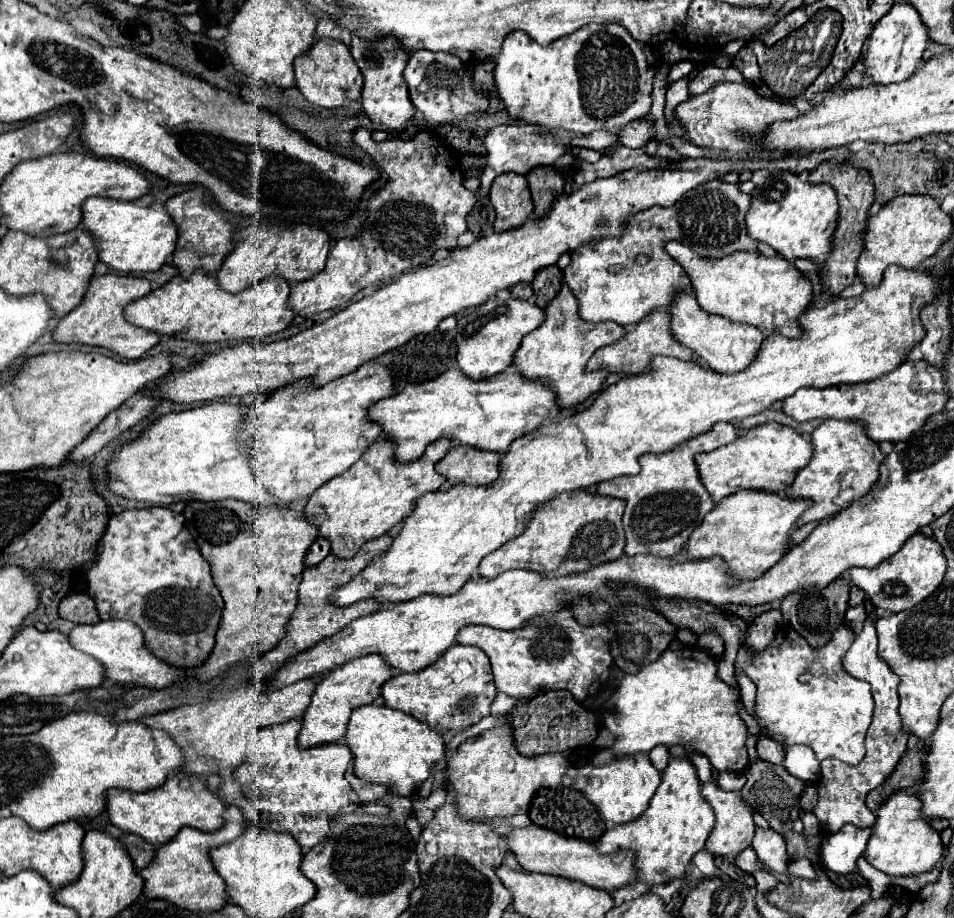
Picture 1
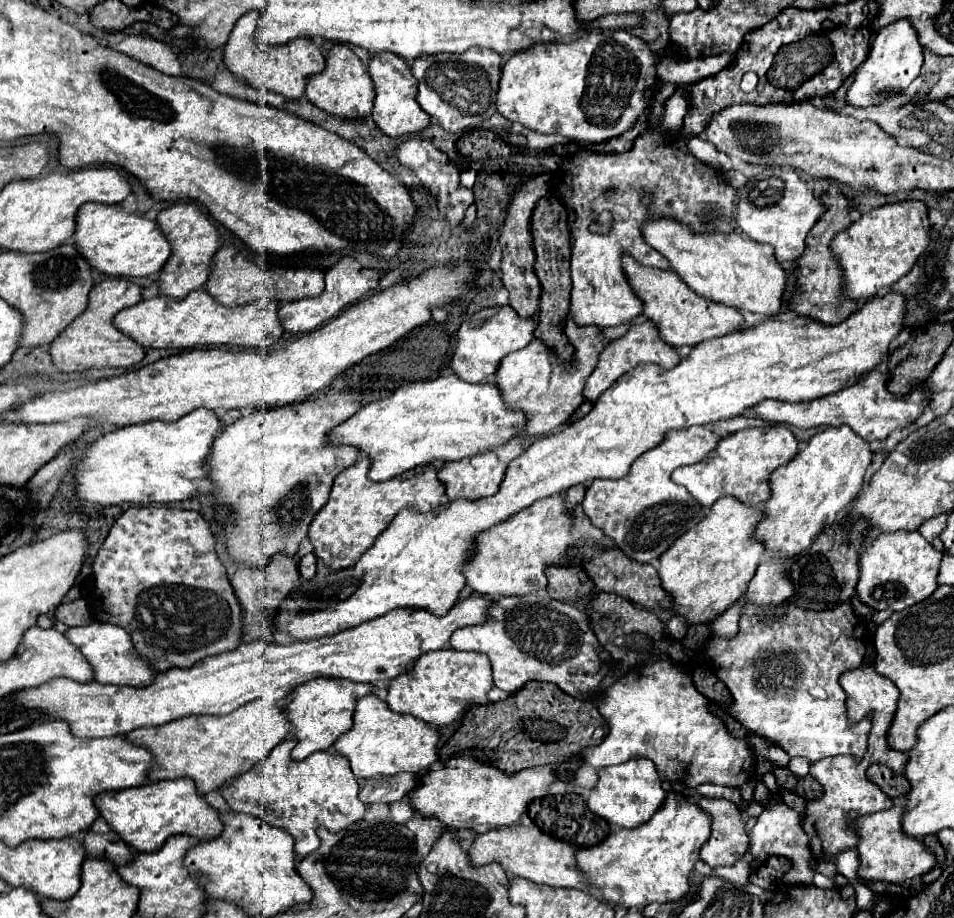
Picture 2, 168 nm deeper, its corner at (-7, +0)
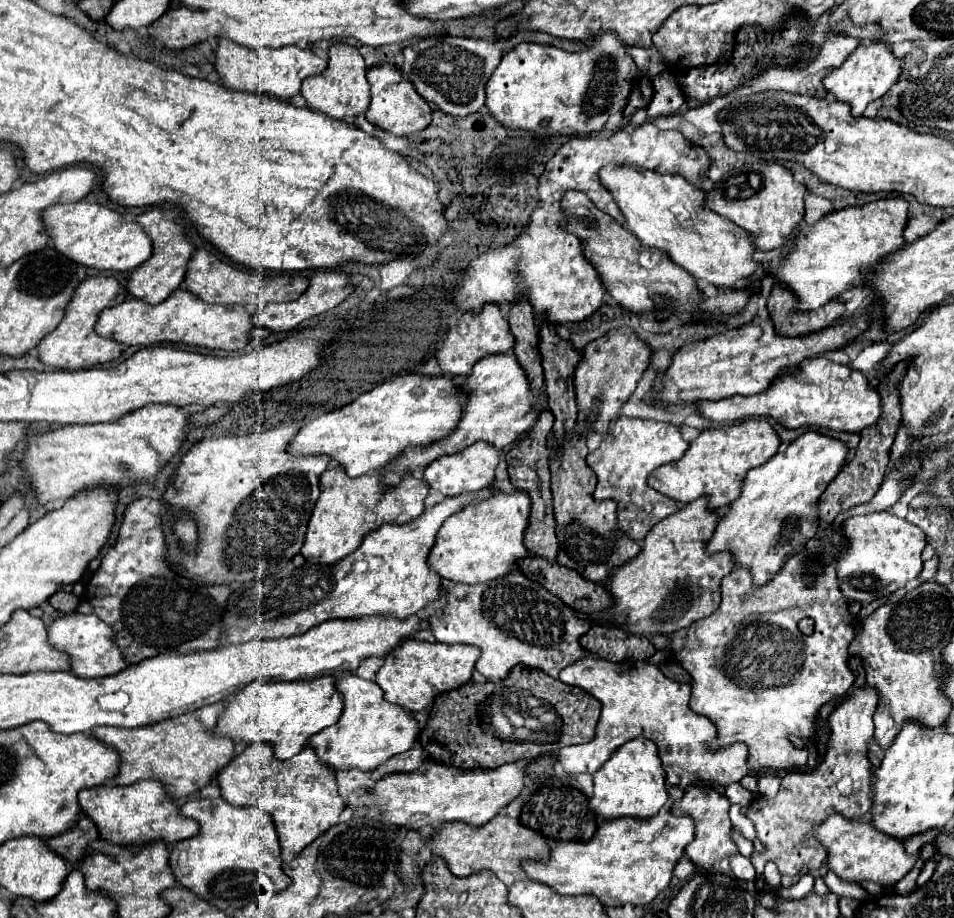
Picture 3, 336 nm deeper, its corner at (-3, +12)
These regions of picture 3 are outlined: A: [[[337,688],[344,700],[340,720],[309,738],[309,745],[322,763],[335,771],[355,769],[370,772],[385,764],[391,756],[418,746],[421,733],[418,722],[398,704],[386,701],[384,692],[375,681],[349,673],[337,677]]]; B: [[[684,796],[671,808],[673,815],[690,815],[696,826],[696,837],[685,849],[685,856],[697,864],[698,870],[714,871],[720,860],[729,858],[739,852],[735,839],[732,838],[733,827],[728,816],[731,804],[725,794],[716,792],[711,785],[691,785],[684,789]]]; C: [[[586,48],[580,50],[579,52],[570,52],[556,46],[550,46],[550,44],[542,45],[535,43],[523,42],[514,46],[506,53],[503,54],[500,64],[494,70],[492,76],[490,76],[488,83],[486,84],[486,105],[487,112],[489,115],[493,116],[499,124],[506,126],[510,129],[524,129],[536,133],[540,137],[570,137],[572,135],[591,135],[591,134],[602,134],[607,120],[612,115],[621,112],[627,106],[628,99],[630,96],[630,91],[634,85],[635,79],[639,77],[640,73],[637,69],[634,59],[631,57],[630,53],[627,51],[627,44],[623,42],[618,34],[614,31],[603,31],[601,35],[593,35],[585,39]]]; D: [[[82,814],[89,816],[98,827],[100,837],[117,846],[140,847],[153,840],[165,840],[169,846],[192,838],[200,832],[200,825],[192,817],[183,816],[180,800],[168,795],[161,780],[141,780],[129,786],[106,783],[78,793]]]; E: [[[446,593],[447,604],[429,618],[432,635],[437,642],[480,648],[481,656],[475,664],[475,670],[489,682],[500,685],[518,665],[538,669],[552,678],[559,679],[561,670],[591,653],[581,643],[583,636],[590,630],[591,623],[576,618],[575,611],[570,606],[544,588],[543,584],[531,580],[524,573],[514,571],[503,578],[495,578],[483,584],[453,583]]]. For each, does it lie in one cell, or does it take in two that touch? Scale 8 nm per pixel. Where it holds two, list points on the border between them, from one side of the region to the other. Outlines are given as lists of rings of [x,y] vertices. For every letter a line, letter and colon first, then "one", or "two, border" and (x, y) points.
A: one
B: one
C: one
D: one
E: one

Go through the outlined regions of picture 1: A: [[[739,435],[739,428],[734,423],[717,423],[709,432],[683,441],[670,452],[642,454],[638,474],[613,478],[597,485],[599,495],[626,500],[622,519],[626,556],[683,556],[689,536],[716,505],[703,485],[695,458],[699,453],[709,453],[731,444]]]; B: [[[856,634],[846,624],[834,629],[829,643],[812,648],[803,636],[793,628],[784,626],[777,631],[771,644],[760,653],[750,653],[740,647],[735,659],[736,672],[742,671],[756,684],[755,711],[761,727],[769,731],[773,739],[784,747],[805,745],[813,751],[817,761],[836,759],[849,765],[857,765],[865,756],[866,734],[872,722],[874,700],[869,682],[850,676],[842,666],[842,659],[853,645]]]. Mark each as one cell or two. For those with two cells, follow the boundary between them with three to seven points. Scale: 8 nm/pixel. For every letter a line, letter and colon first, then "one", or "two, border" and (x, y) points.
A: one
B: one

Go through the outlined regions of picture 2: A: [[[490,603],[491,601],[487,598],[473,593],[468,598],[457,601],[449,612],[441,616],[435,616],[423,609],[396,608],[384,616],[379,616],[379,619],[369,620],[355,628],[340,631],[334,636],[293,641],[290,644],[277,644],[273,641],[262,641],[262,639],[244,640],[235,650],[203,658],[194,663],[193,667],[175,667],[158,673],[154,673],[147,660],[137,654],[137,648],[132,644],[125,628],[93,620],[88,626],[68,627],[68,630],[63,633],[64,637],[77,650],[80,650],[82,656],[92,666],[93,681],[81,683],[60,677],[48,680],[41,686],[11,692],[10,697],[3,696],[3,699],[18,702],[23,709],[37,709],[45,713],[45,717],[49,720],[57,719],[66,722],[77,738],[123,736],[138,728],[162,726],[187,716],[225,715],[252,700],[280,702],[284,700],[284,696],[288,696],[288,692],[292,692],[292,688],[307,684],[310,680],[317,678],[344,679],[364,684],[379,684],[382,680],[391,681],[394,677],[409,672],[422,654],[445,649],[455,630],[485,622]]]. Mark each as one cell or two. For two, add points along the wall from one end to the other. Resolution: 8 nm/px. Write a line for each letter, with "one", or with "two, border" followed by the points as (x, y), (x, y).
A: two, border (155, 673), (149, 683), (140, 686), (116, 685), (93, 681)

